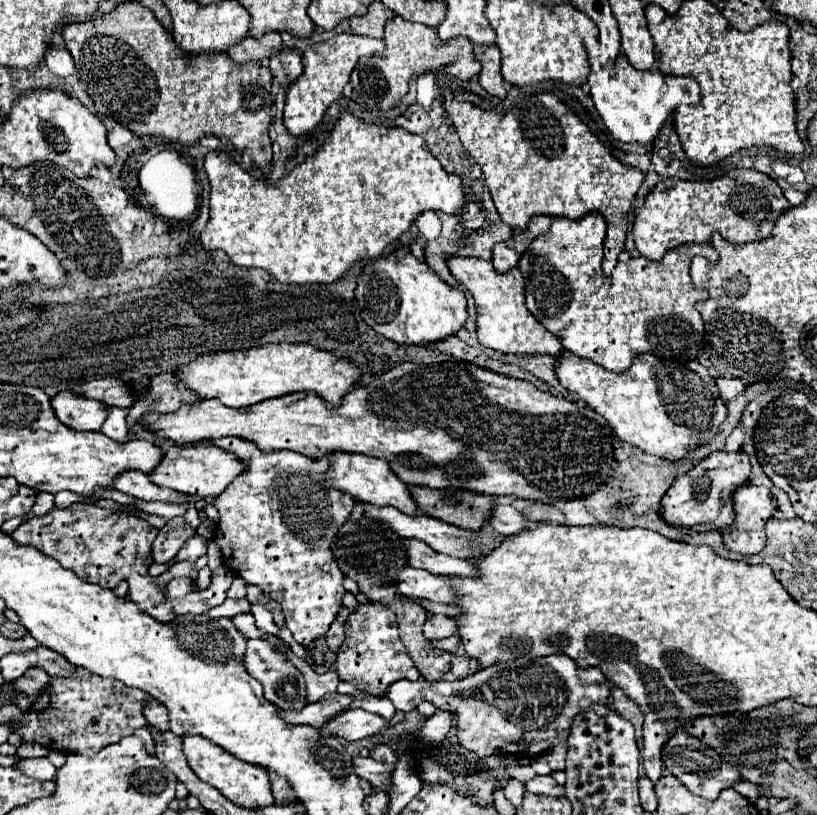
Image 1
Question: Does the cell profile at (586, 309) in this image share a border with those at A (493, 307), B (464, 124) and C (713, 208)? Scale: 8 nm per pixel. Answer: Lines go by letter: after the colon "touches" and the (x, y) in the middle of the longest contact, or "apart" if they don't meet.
A: touches (533, 314)
B: touches (587, 214)
C: touches (673, 248)

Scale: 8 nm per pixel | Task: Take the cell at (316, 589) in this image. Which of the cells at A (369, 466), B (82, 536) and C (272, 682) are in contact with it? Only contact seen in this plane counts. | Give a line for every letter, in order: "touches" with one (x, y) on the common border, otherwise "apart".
A: touches (334, 486)
B: touches (230, 569)
C: apart

